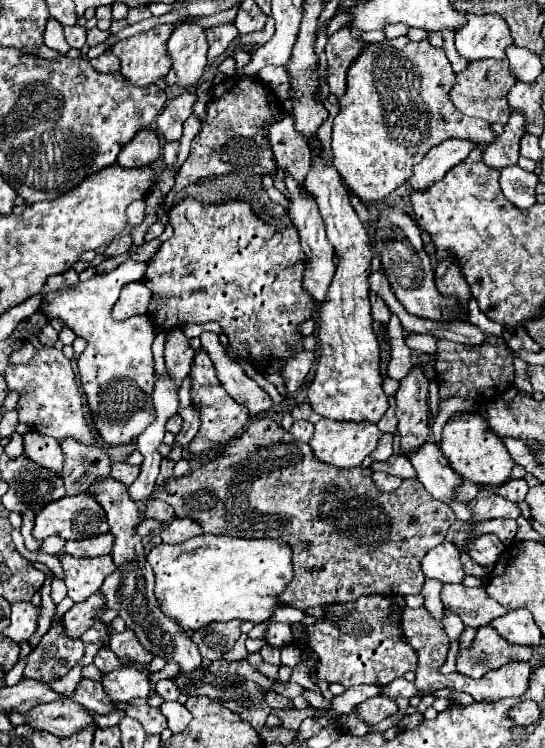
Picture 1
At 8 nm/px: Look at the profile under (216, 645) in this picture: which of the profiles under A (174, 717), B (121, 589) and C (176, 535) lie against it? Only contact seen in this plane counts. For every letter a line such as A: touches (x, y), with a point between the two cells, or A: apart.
A: apart
B: touches (196, 645)
C: apart

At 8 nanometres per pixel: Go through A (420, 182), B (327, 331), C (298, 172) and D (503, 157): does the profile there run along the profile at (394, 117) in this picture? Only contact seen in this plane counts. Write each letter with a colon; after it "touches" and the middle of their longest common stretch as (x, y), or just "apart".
A: touches (438, 144)
B: touches (340, 175)
C: apart
D: touches (492, 142)

